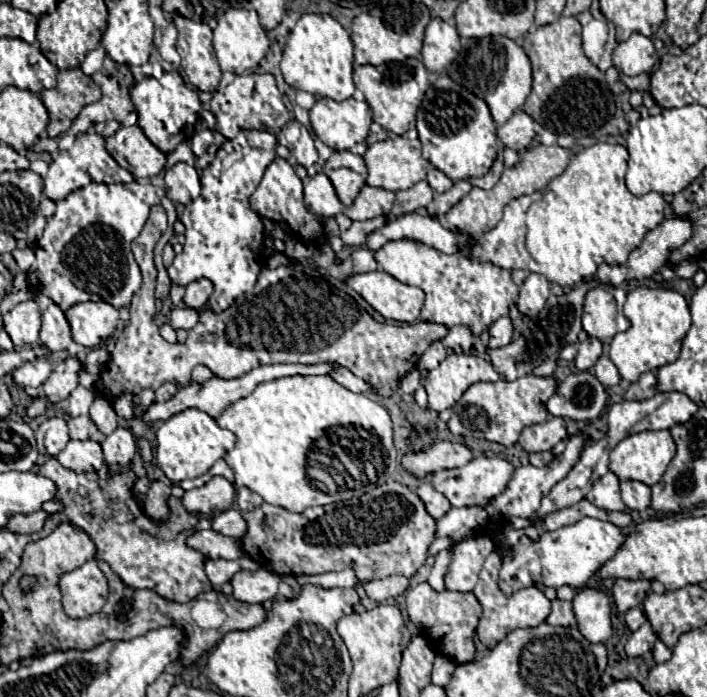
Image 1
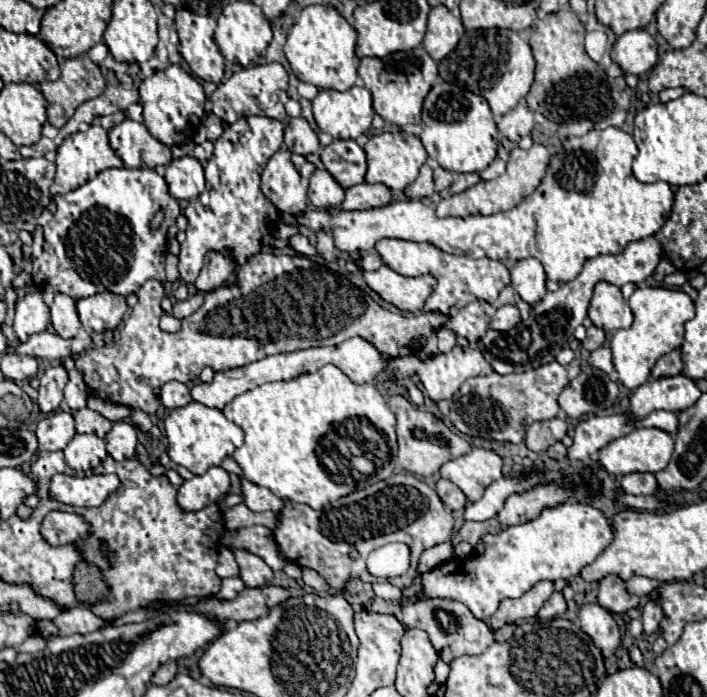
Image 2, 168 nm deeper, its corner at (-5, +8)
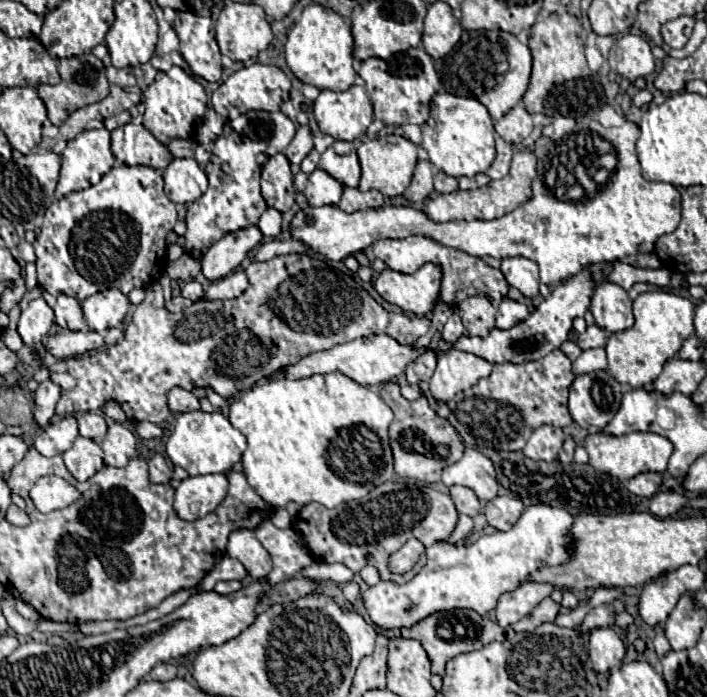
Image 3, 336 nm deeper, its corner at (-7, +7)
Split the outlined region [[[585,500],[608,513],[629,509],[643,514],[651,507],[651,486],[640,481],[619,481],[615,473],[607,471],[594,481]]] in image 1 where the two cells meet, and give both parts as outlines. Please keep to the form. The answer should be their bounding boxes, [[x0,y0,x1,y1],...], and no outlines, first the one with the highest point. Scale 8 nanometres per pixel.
[[585,471,627,513],[619,480,651,513]]

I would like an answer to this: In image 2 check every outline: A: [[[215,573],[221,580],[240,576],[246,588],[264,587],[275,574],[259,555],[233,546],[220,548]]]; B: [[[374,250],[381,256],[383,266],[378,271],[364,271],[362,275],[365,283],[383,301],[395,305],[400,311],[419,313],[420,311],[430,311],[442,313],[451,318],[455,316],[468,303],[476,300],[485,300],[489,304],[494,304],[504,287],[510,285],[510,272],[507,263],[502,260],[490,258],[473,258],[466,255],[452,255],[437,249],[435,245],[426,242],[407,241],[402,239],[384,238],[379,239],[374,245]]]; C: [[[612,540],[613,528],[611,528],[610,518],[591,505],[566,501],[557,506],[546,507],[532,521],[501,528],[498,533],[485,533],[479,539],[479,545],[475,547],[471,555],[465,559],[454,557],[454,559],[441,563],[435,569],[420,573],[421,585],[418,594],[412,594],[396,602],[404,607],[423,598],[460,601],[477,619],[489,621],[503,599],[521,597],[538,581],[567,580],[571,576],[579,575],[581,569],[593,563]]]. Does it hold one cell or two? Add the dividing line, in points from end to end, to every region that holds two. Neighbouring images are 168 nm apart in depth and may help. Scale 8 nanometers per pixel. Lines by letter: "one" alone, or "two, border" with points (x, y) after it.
A: two, border (230, 548), (234, 560), (238, 564), (240, 575)
B: two, border (384, 264), (407, 276), (423, 273), (434, 276), (436, 285), (424, 301), (424, 309)
C: one

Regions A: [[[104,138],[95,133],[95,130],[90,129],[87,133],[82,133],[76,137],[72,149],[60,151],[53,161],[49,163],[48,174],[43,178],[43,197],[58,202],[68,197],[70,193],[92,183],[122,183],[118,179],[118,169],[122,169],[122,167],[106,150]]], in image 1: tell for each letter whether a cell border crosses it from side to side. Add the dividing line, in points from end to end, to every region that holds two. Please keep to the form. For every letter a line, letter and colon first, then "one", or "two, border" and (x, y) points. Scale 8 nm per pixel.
A: one

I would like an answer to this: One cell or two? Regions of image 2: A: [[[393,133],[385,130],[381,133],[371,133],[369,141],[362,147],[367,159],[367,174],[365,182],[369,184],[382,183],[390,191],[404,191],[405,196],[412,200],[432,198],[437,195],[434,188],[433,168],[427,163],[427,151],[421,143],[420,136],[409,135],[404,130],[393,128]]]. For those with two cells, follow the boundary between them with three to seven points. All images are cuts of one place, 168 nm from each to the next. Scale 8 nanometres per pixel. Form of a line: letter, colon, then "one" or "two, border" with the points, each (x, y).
A: two, border (426, 163), (418, 170), (417, 176), (404, 190)

